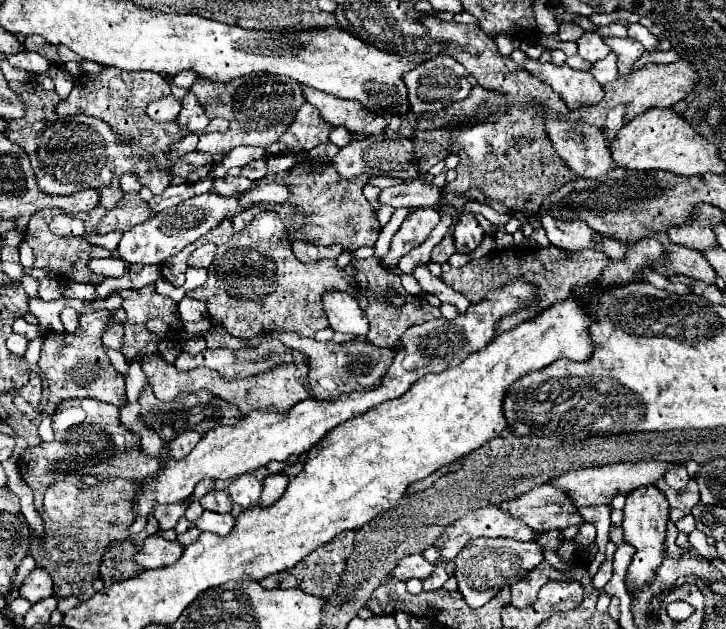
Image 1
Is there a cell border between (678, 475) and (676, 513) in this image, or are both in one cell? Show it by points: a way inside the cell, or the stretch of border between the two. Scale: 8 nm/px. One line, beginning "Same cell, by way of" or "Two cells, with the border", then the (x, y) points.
Two cells, with the border (664, 478), (665, 483), (671, 489), (674, 489), (676, 492), (685, 492), (685, 489), (687, 488), (690, 479)

